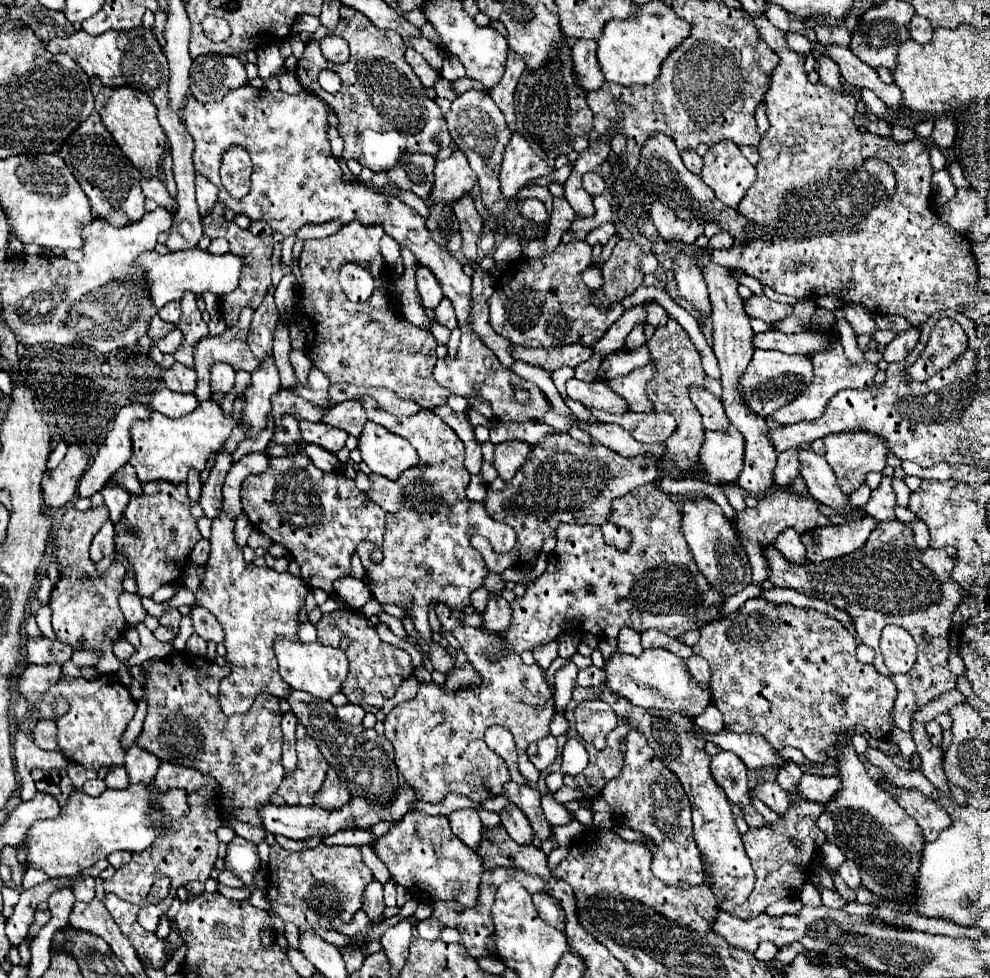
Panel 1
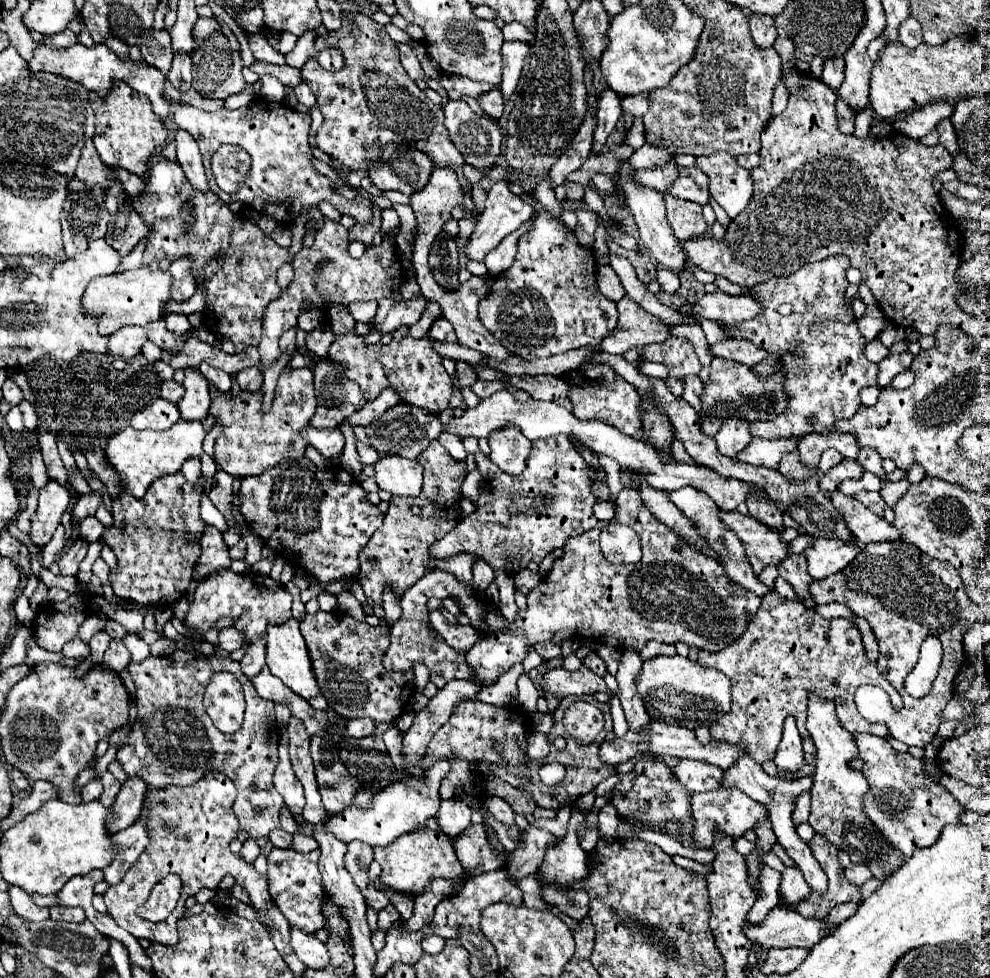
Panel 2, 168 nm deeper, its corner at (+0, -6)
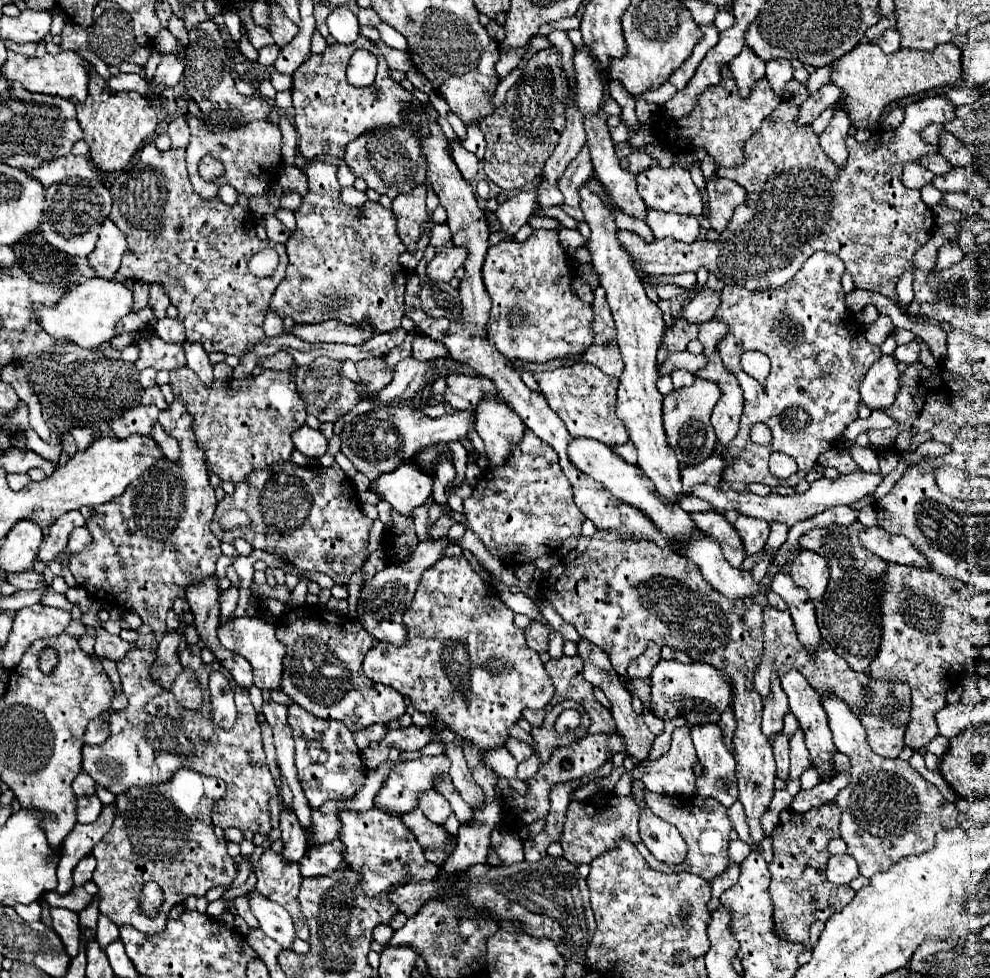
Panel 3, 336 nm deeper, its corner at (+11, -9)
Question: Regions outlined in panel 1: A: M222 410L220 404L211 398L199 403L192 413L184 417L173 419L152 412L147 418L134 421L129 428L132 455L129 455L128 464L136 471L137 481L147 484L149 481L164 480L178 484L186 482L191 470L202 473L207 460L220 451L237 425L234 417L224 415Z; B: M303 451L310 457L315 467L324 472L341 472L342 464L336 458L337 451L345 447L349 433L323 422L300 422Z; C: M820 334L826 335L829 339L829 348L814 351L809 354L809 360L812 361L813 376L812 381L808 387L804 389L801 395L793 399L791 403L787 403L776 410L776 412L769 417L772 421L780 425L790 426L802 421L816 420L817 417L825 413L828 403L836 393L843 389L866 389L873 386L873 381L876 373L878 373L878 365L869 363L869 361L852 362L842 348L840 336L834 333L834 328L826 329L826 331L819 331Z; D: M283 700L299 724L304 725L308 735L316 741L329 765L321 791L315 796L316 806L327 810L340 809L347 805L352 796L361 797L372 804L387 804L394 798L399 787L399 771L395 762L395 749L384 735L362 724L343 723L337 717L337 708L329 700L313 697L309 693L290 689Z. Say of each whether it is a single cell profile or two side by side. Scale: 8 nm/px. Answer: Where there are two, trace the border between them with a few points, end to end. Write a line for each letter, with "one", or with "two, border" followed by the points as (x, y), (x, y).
A: one
B: two, border (303, 445), (307, 442), (312, 442), (335, 454)
C: one
D: two, border (329, 767), (331, 766), (334, 769), (339, 779), (352, 795)

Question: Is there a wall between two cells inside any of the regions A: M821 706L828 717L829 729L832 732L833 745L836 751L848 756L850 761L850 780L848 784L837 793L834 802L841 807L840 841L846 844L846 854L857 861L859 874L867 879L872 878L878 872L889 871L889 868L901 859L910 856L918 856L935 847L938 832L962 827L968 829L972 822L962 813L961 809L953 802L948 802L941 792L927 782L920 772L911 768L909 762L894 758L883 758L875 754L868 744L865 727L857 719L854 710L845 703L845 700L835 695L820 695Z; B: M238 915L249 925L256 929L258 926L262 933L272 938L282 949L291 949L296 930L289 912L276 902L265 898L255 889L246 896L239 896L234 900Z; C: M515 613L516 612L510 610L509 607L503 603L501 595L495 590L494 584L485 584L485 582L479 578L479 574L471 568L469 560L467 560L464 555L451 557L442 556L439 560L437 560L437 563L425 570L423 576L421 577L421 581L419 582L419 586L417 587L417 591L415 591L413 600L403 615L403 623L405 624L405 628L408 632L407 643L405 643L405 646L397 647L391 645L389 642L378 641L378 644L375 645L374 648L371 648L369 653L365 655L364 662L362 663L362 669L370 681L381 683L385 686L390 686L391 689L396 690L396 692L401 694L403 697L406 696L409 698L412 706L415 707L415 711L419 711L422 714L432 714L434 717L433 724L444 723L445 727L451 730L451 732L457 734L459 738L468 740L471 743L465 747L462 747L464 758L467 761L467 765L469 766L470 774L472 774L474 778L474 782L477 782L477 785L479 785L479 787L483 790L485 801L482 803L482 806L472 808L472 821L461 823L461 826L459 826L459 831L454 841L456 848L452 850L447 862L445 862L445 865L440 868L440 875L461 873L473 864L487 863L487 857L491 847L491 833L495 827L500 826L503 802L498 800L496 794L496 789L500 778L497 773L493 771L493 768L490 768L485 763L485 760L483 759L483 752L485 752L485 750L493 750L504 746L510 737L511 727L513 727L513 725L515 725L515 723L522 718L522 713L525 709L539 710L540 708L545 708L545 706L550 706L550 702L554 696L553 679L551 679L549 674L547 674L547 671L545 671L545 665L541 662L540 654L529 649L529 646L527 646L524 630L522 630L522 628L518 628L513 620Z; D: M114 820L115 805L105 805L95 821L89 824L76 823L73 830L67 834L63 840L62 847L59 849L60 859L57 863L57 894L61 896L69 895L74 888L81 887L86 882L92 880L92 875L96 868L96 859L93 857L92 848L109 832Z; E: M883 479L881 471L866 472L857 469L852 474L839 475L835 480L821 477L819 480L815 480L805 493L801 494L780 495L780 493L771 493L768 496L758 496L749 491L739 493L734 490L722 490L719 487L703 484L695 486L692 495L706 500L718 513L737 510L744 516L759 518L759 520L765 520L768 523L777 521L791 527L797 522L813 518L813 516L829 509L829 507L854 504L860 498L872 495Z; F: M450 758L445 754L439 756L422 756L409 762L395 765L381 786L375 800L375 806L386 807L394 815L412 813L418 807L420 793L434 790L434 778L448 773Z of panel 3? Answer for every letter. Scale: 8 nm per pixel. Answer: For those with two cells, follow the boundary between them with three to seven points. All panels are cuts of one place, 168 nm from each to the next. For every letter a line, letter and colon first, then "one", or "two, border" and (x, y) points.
A: one
B: two, border (247, 895), (250, 911), (259, 925)
C: one
D: two, border (91, 853), (87, 853), (74, 866), (72, 872), (74, 887)
E: one
F: one

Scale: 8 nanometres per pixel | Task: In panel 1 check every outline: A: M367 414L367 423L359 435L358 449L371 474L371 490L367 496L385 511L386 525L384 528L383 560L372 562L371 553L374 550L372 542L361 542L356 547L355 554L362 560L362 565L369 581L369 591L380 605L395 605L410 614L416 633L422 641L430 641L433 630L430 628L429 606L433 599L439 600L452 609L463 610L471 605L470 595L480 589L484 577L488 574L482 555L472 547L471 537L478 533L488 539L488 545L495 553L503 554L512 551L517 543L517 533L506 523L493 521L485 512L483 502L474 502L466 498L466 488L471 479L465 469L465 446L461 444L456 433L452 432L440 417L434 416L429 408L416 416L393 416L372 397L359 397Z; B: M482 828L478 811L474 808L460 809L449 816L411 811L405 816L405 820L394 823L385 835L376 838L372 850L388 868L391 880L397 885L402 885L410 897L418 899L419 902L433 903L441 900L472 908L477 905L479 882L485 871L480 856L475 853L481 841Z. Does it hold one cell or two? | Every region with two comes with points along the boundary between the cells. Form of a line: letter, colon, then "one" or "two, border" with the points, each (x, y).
A: two, border (367, 420), (373, 420), (401, 436), (418, 456), (418, 464), (396, 480), (371, 473)
B: two, border (448, 816), (448, 827), (466, 845), (474, 850)

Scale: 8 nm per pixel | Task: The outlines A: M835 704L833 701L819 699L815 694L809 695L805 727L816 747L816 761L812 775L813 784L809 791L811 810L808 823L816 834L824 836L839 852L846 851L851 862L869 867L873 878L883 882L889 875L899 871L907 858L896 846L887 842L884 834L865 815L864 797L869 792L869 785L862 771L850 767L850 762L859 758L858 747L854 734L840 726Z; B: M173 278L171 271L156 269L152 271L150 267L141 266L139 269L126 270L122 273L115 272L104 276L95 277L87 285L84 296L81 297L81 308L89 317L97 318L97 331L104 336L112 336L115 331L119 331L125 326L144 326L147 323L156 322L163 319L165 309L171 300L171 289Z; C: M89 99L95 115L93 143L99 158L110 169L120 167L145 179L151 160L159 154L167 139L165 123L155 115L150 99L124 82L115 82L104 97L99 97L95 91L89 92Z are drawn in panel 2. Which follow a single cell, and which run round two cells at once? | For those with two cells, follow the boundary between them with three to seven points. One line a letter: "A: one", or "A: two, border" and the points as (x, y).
A: one
B: one
C: one

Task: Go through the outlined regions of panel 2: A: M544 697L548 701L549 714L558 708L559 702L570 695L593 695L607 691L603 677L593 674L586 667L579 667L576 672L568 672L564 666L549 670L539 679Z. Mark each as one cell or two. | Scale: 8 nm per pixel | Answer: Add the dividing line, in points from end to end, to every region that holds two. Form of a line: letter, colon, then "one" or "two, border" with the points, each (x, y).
A: one

